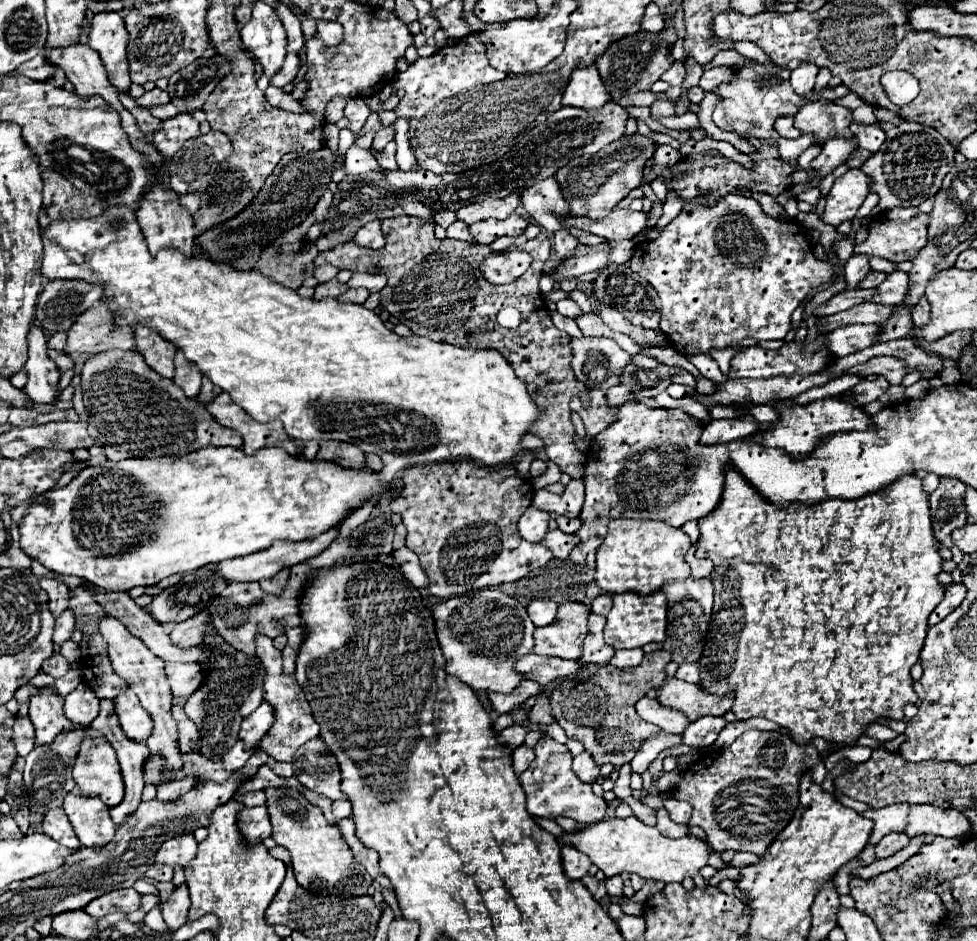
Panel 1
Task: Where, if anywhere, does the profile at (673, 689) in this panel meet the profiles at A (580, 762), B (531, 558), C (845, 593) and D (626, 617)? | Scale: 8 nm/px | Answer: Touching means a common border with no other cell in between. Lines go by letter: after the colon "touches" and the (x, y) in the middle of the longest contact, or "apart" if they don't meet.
A: apart
B: apart
C: touches (717, 694)
D: apart

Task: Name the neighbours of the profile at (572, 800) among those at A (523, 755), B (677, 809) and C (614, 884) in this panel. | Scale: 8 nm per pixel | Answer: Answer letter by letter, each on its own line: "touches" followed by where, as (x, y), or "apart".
A: touches (530, 763)
B: apart
C: apart

